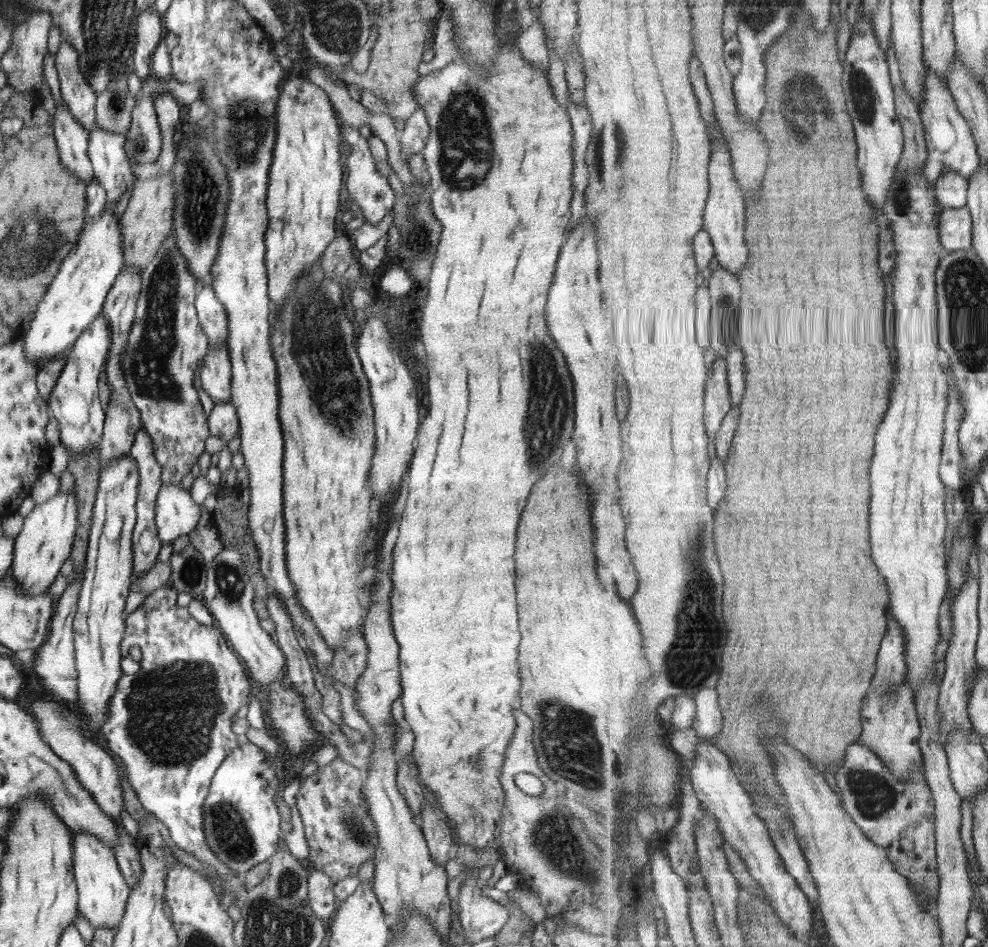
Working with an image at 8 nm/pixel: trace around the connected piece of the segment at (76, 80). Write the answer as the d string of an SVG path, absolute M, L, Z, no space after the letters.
M61 38L55 54L55 67L59 76L61 97L66 101L71 115L91 133L96 126L97 94L94 94L90 81L79 69L78 51L66 39Z

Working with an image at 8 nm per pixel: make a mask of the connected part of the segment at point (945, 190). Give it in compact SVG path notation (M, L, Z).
M950 170L940 179L937 196L944 206L964 208L969 206L971 180L957 170Z

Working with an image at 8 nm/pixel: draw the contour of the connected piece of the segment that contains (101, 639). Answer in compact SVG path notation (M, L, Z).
M122 455L101 468L92 509L92 522L88 535L88 549L85 556L86 576L82 579L78 595L77 611L73 620L75 665L78 678L79 706L88 716L88 728L94 736L101 732L101 726L107 719L107 704L115 693L116 683L122 676L120 668L120 643L124 636L125 619L122 616L126 597L129 594L130 578L133 576L133 546L131 538L137 521L135 504L137 501L140 473L134 457Z

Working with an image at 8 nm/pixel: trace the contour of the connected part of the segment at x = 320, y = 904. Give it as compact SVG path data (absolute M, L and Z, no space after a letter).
M310 870L307 877L308 899L314 915L329 924L339 901L334 895L335 882L322 871Z

